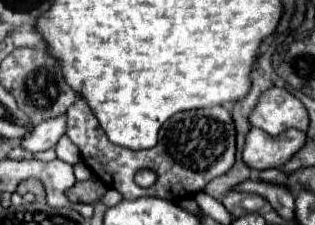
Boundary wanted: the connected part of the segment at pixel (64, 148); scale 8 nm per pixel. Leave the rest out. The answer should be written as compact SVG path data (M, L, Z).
M66 135L58 141L58 145L56 145L56 155L58 155L58 159L62 159L62 161L66 161L66 163L70 163L70 165L74 165L74 163L80 161L80 151L78 151L78 147L76 147Z

